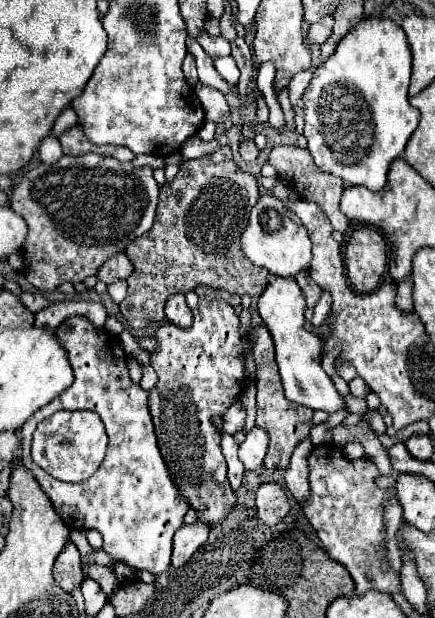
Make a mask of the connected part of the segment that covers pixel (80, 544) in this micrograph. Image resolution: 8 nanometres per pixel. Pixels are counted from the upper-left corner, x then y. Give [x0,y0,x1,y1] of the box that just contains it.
[70,529,95,556]

